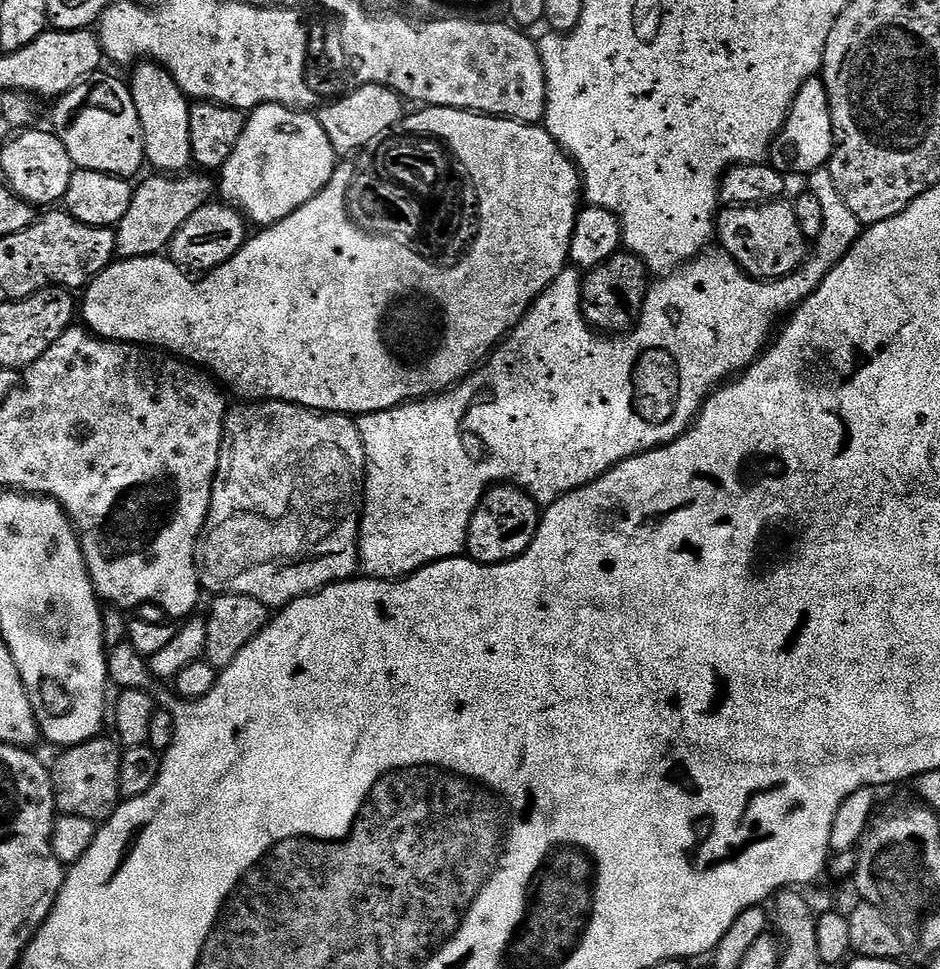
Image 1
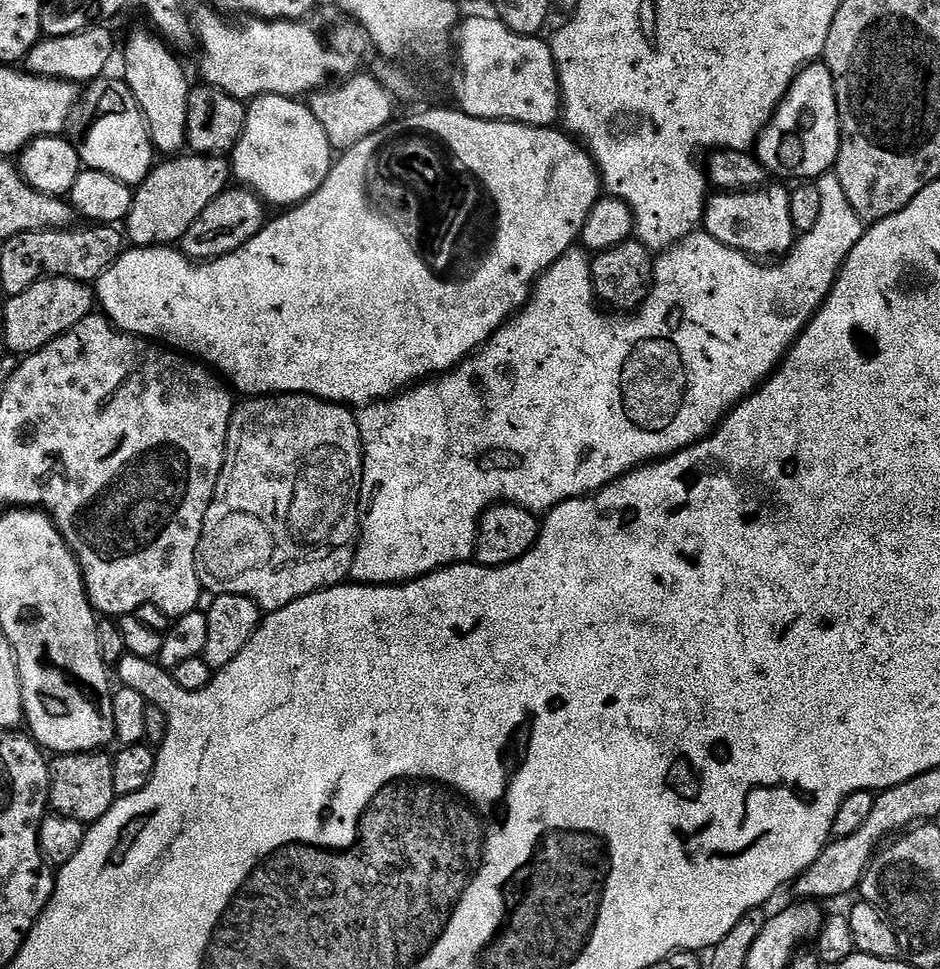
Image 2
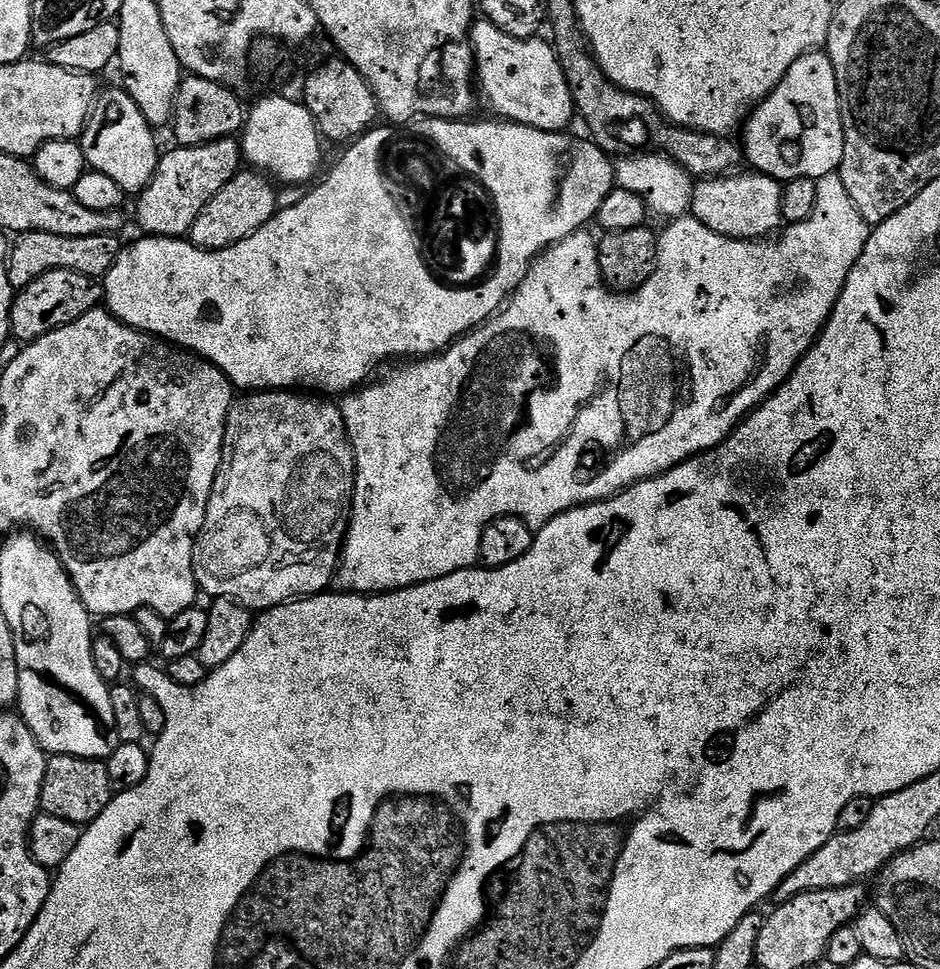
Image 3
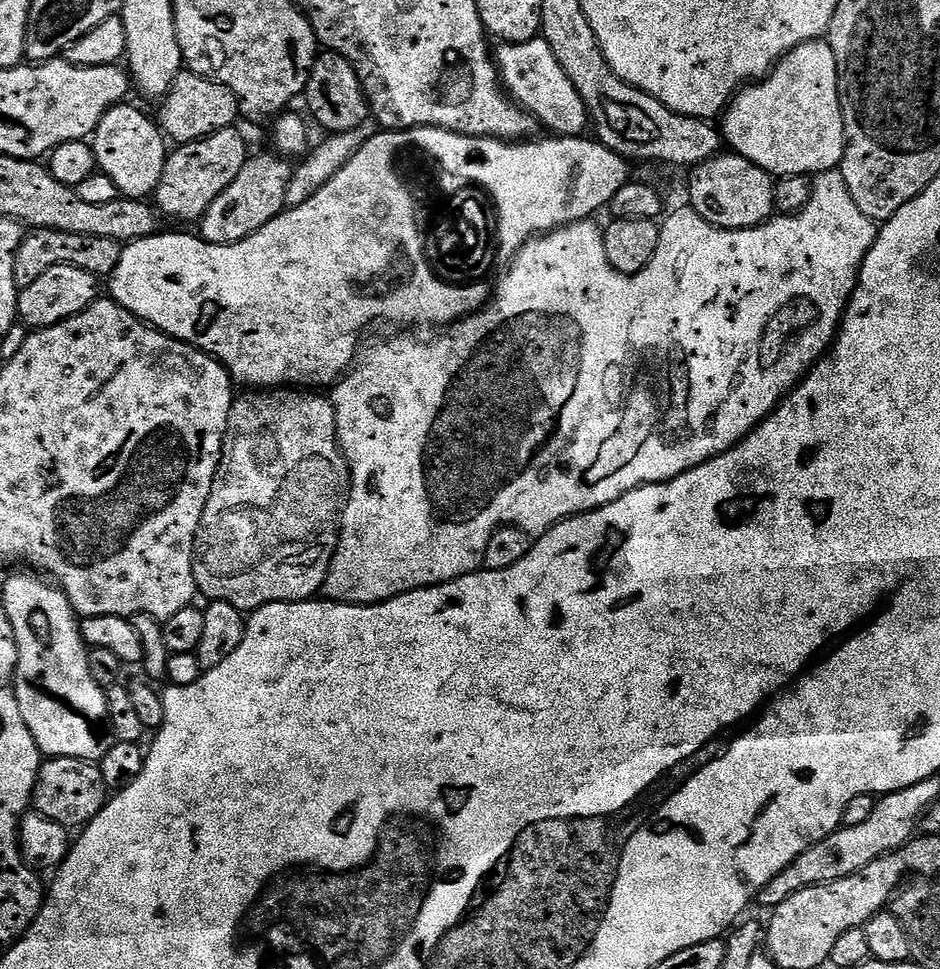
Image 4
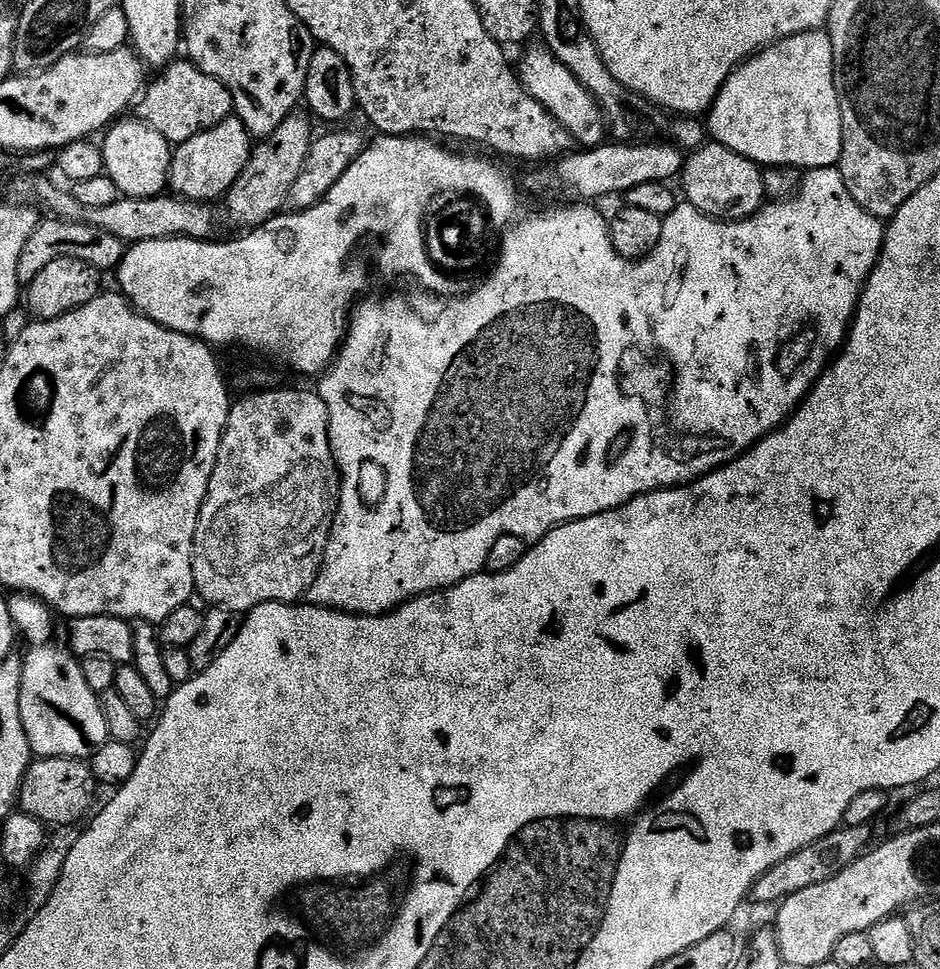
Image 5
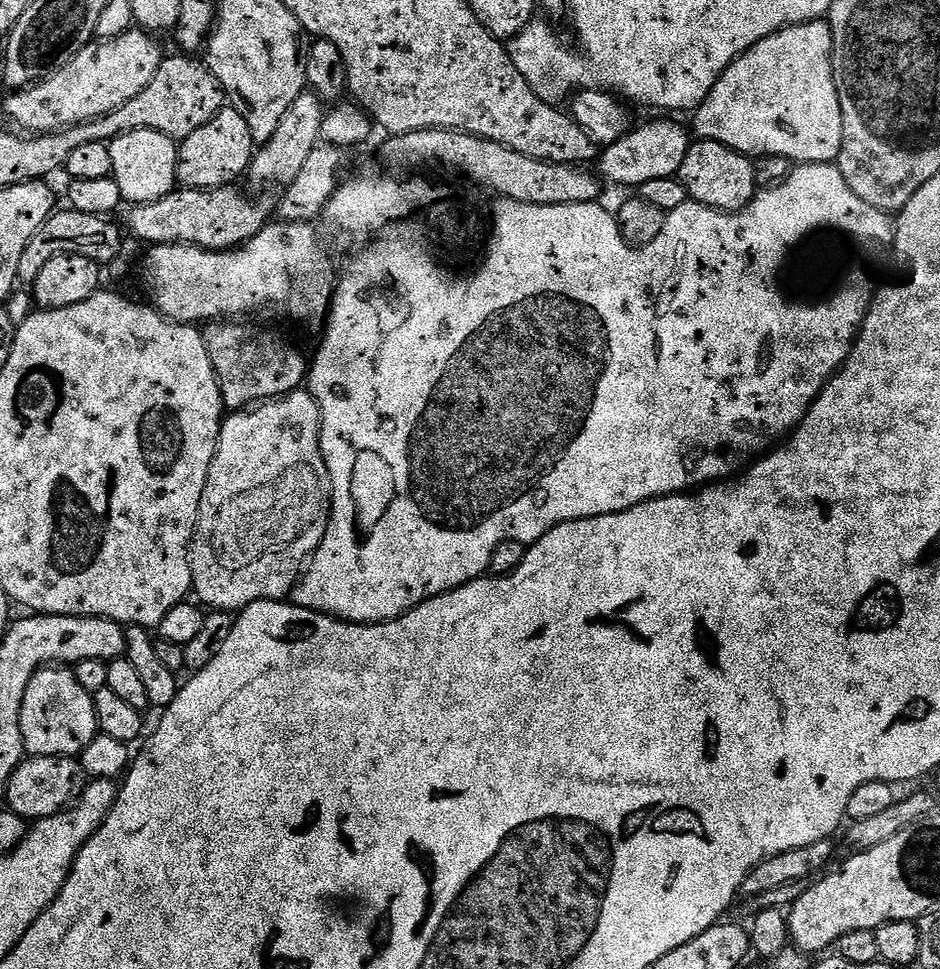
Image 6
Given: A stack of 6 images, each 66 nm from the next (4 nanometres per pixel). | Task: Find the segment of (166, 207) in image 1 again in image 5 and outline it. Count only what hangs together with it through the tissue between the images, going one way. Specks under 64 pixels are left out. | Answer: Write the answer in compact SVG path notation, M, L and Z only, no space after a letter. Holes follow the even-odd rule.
M235 114L228 116L218 122L218 126L175 145L168 171L168 188L182 200L219 201L227 196L242 170L246 170L253 147L254 137L243 122Z

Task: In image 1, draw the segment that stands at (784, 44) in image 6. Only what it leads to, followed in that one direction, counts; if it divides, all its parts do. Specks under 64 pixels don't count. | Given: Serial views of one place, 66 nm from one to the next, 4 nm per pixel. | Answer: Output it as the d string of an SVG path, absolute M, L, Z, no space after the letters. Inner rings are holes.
M810 79L801 86L783 130L777 134L776 141L772 143L770 163L772 167L789 177L808 176L811 172L816 174L827 165L835 144L826 86L823 79Z

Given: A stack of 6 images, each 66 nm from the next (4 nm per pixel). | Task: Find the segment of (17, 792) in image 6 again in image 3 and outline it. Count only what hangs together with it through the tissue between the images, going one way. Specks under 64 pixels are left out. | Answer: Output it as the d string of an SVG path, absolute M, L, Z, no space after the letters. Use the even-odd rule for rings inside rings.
M48 756L40 806L43 811L54 814L54 818L66 818L66 822L87 826L94 822L94 818L98 818L98 814L102 814L102 810L106 810L113 795L105 761L77 756Z

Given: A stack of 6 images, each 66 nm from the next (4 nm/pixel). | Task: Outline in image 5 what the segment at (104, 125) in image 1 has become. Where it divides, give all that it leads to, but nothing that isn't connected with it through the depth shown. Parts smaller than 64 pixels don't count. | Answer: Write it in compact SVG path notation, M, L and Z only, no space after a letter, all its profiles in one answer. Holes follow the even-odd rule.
M121 118L103 133L102 147L105 173L112 179L114 186L118 186L121 197L150 198L161 195L168 188L168 171L172 165L174 148L166 138L162 138L162 134L158 134L158 130L135 118Z

